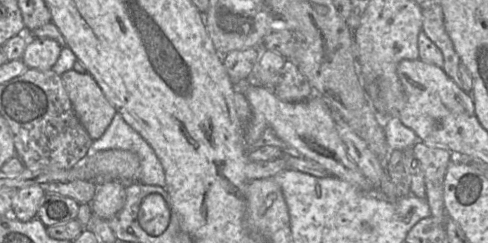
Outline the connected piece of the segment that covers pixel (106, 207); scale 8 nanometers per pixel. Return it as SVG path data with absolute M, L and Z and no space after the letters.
M112 181L97 186L90 202L91 216L109 221L124 205L125 190L121 181Z

